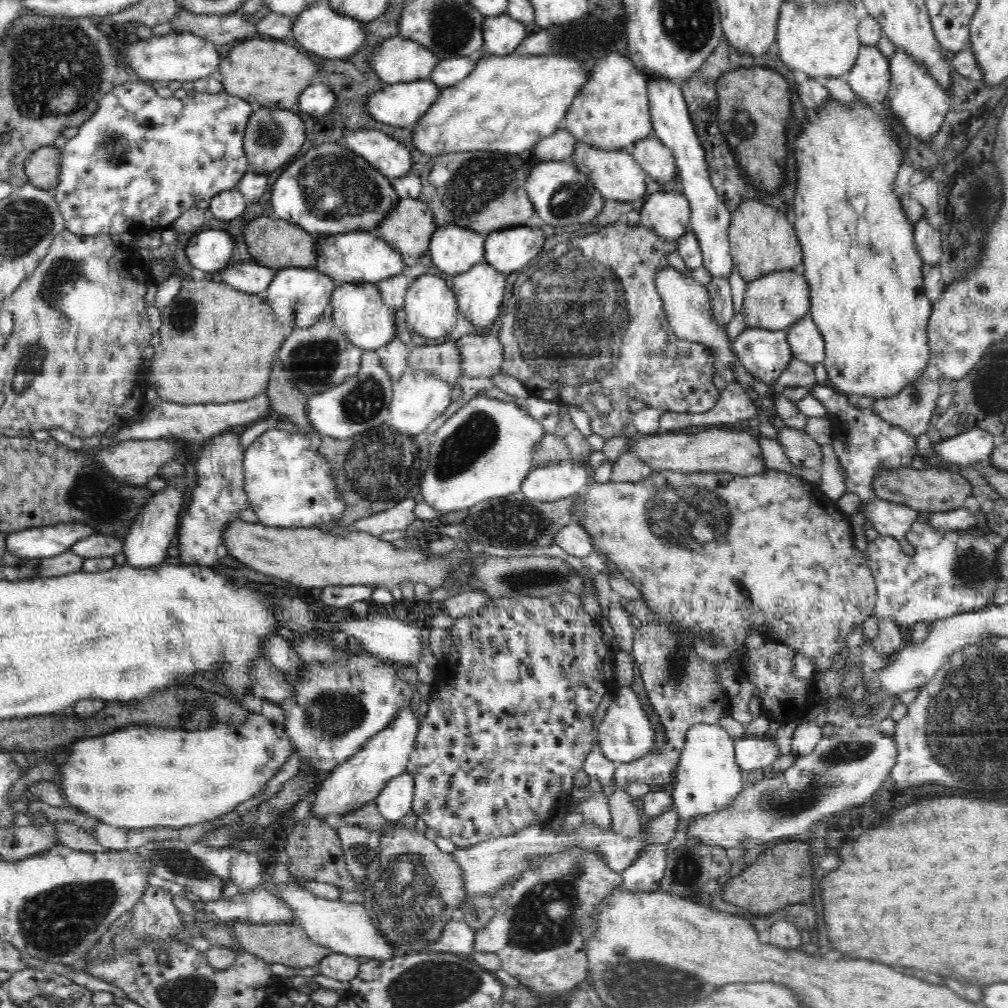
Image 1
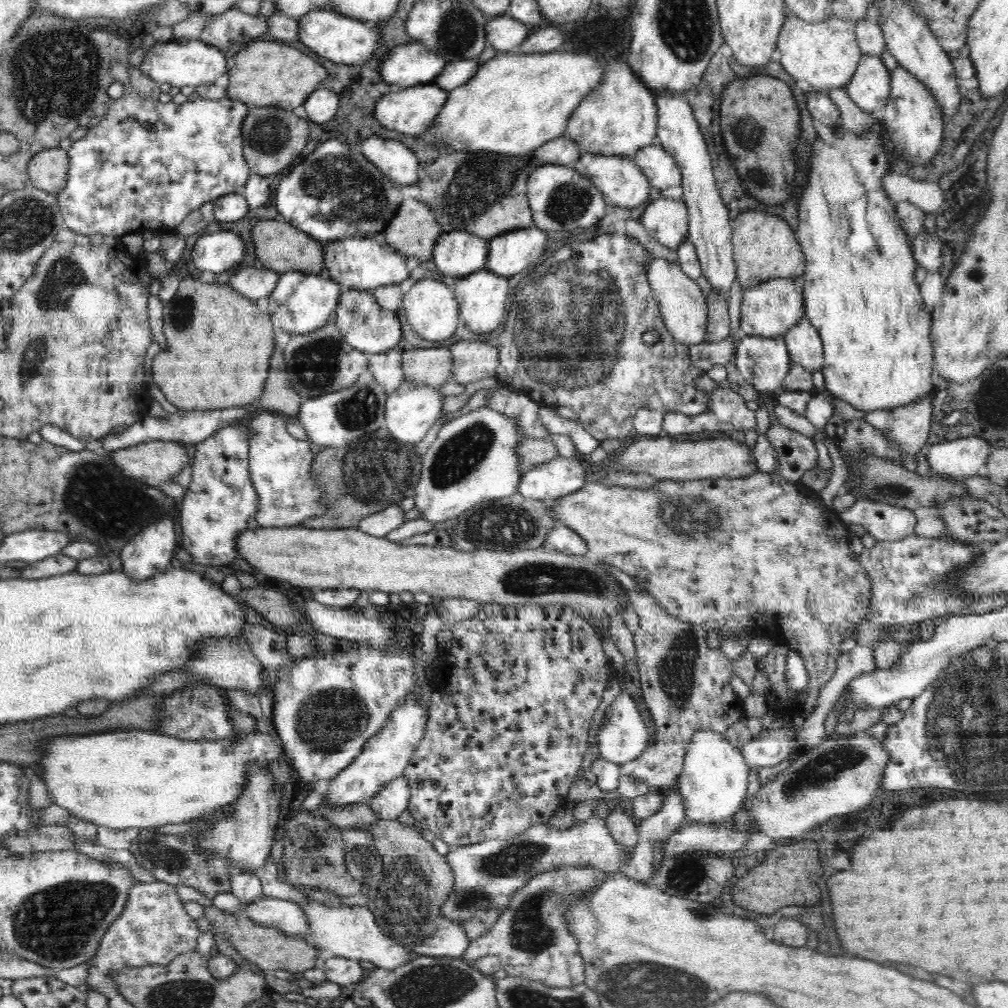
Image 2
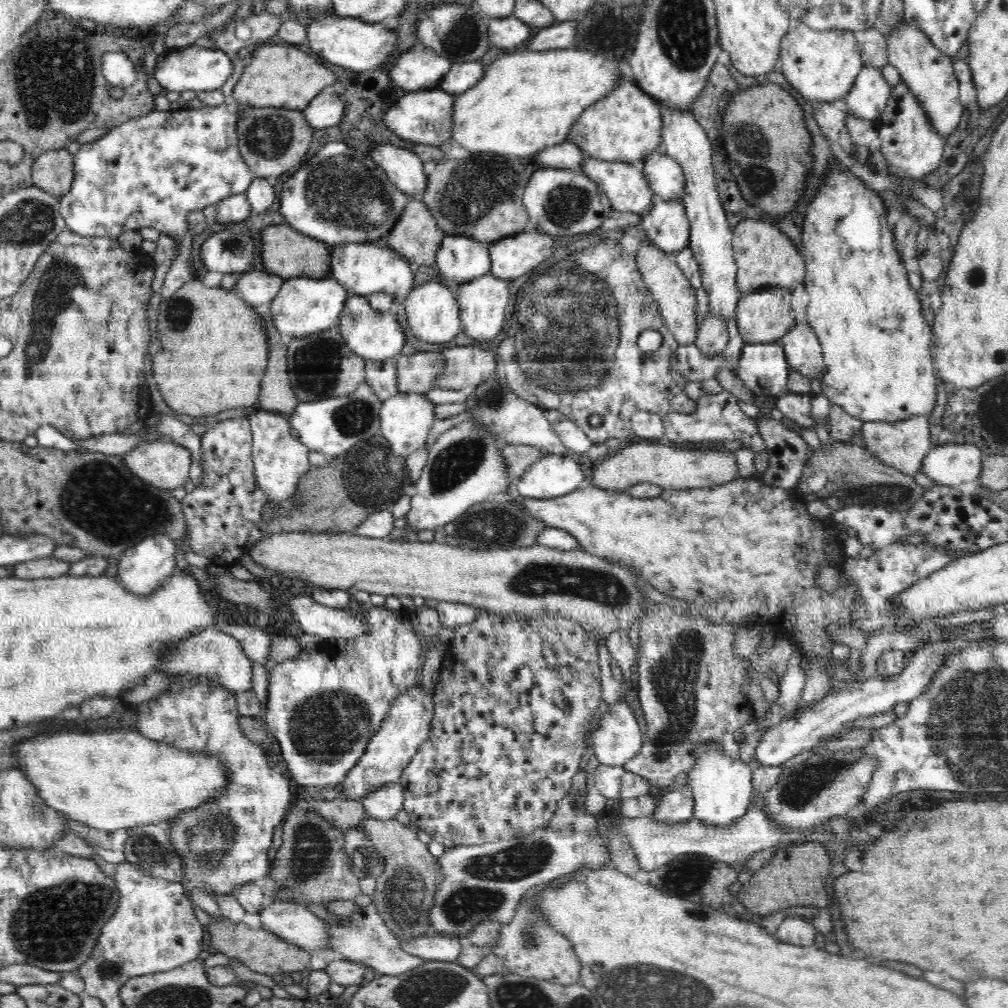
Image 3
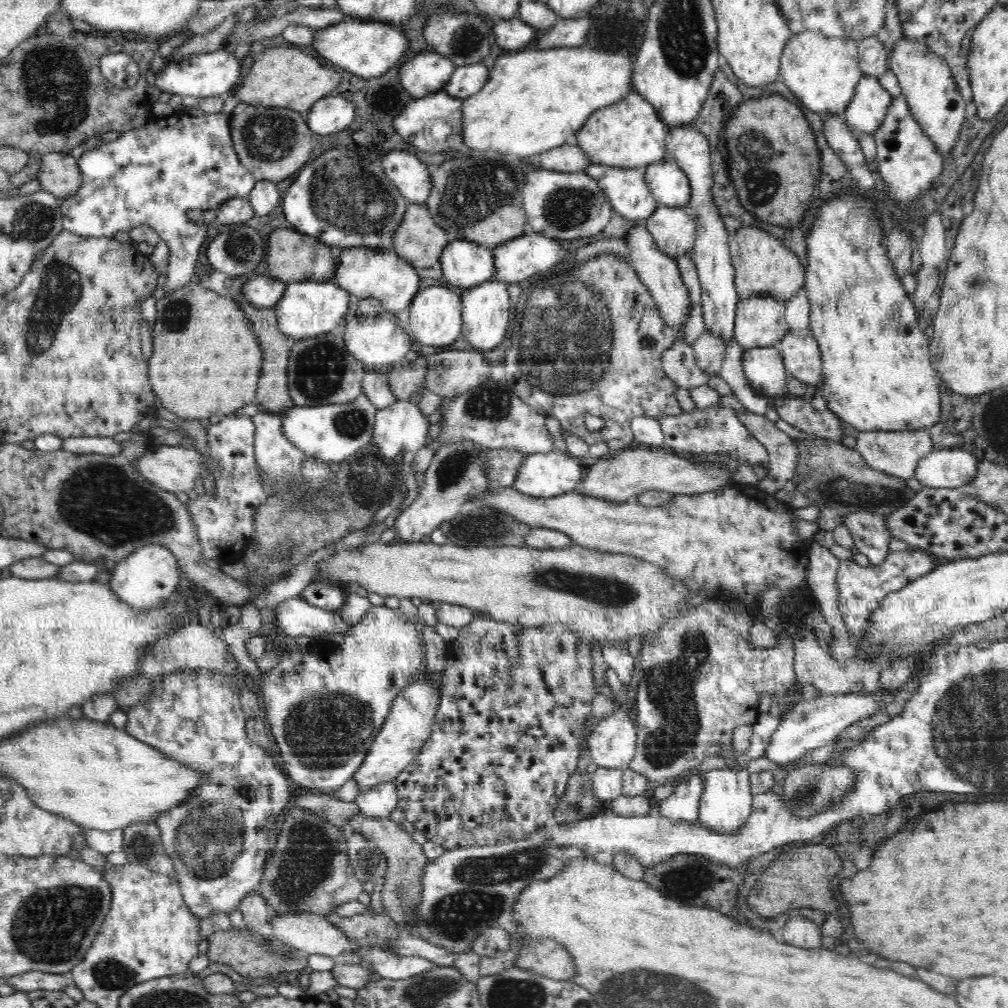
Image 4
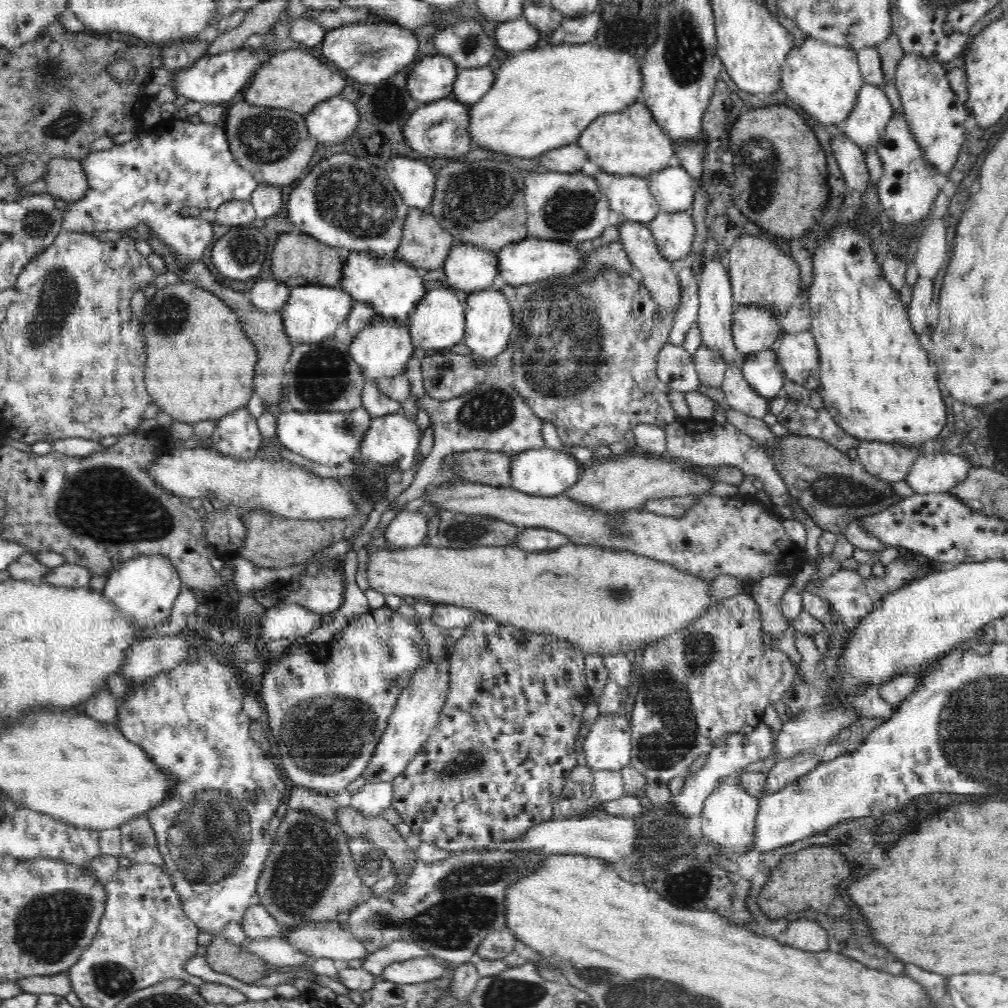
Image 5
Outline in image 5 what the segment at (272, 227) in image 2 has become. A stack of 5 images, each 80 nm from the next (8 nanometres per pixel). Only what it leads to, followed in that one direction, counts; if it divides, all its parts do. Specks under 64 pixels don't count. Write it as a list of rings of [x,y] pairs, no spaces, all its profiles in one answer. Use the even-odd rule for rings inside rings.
[[[298,231],[280,234],[272,252],[272,262],[272,278],[289,289],[304,283],[325,284],[328,287],[340,284],[343,261],[336,247]]]

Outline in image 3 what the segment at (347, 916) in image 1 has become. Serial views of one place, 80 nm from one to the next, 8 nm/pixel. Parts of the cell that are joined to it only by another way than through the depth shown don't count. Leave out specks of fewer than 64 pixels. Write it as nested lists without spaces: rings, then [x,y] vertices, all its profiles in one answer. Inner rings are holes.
[[[370,903],[366,908],[360,908],[356,914],[348,916],[350,922],[340,924],[330,924],[330,932],[332,932],[332,952],[340,952],[344,954],[346,959],[373,968],[376,974],[398,975],[411,970],[412,967],[419,966],[424,962],[423,958],[408,954],[401,949],[398,937],[388,929],[384,919],[378,913],[378,909],[374,903]]]

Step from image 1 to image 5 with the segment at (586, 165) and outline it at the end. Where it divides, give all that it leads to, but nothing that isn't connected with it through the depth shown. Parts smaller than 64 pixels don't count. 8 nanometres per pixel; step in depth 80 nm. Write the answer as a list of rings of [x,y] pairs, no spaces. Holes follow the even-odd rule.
[[[600,170],[593,177],[598,181],[602,194],[606,195],[610,208],[624,220],[648,224],[654,221],[655,216],[660,213],[661,208],[654,195],[650,192],[648,179],[636,174],[620,175]]]

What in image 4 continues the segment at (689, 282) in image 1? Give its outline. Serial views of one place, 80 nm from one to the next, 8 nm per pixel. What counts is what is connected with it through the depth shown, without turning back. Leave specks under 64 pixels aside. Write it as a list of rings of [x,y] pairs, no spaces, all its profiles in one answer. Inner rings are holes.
[[[634,226],[632,230],[627,231],[624,239],[630,245],[628,262],[635,266],[637,276],[651,292],[664,322],[675,332],[678,329],[682,329],[682,334],[684,334],[684,328],[692,306],[689,301],[689,292],[682,280],[676,258],[670,258],[666,253],[658,249],[650,231],[645,226]]]

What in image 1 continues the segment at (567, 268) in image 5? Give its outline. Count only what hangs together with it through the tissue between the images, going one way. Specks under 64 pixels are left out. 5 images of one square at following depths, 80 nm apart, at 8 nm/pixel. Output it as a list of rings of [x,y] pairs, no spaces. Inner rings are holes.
[[[526,225],[492,231],[486,235],[484,262],[506,274],[521,270],[536,258],[546,240],[541,228]]]

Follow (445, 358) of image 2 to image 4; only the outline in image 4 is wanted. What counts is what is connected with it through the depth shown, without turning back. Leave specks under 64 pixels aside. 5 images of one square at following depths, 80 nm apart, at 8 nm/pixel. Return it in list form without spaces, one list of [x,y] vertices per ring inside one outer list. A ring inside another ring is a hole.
[[[418,356],[415,361],[408,361],[406,358],[400,361],[387,374],[386,382],[395,399],[406,400],[420,386],[425,389],[425,376],[428,369],[426,369],[425,356]]]

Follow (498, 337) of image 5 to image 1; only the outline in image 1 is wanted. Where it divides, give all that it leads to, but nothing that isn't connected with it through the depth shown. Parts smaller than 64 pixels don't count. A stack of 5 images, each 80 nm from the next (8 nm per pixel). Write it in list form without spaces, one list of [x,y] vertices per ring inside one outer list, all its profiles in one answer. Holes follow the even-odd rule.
[[[486,262],[475,263],[470,270],[454,275],[453,290],[456,295],[459,316],[470,320],[475,327],[487,327],[501,314],[502,300],[504,300],[504,286],[506,286],[506,273],[498,272]]]

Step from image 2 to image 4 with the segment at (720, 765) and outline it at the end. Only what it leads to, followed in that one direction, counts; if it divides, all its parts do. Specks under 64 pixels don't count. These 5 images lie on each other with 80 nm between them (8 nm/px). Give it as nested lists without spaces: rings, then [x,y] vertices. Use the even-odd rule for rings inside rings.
[[[737,765],[734,768],[713,769],[700,775],[702,777],[702,796],[698,808],[697,821],[708,830],[716,830],[720,834],[730,835],[746,822],[752,810],[753,794],[749,784],[746,768]]]

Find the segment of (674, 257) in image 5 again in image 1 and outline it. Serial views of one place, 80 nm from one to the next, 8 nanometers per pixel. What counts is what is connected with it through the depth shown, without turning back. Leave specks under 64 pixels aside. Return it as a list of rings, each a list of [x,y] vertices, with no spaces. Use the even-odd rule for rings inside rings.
[[[658,191],[646,198],[639,221],[662,238],[676,241],[688,232],[690,216],[689,199],[683,193]]]

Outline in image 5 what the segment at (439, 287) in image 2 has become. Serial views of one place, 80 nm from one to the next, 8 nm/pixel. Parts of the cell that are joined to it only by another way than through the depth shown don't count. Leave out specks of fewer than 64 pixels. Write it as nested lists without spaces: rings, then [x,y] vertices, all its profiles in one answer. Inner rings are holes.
[[[432,289],[422,296],[408,316],[411,341],[424,349],[450,348],[464,338],[466,302],[460,302],[453,289]]]

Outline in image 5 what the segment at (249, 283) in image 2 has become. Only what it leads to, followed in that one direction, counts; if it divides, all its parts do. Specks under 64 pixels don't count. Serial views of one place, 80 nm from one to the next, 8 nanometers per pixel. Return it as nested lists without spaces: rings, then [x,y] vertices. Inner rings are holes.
[[[271,277],[271,279],[256,281],[248,294],[256,308],[278,314],[286,303],[290,289],[284,283]]]

